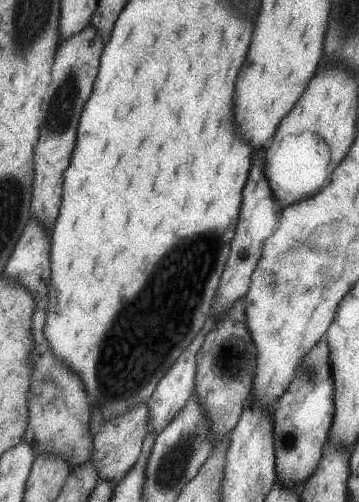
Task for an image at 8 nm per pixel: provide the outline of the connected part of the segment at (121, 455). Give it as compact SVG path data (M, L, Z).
M139 403L132 406L127 412L100 424L99 430L92 436L90 452L90 462L96 470L99 480L115 484L128 473L139 456L142 440L147 432L147 419L149 419L149 414L146 403Z

